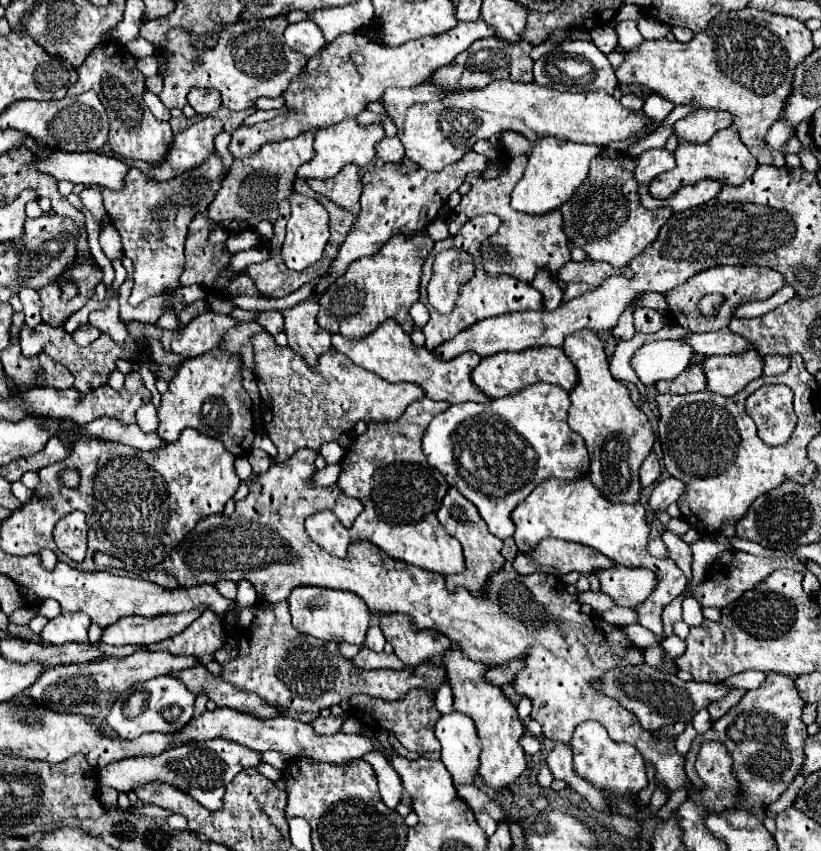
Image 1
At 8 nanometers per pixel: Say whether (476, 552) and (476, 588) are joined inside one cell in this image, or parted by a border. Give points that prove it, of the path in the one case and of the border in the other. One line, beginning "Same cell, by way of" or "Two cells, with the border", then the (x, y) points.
Same cell, by way of (470, 580)

